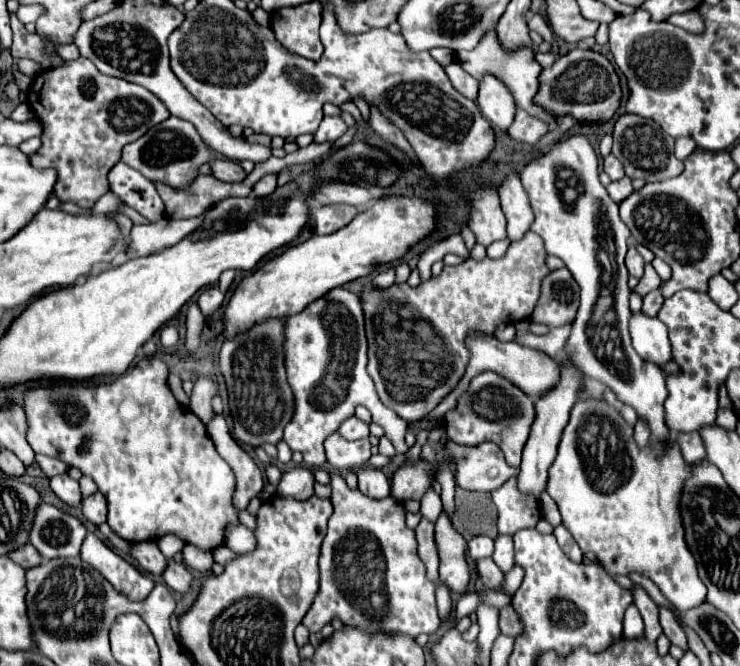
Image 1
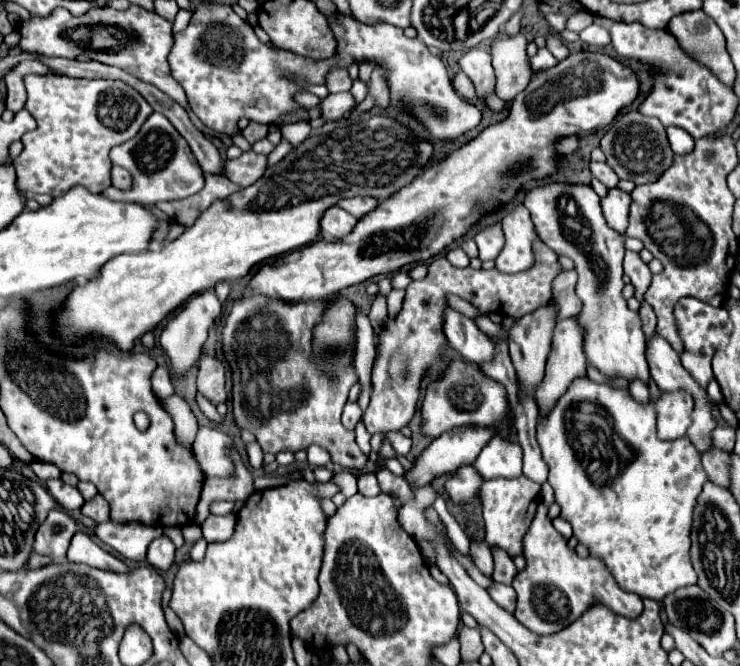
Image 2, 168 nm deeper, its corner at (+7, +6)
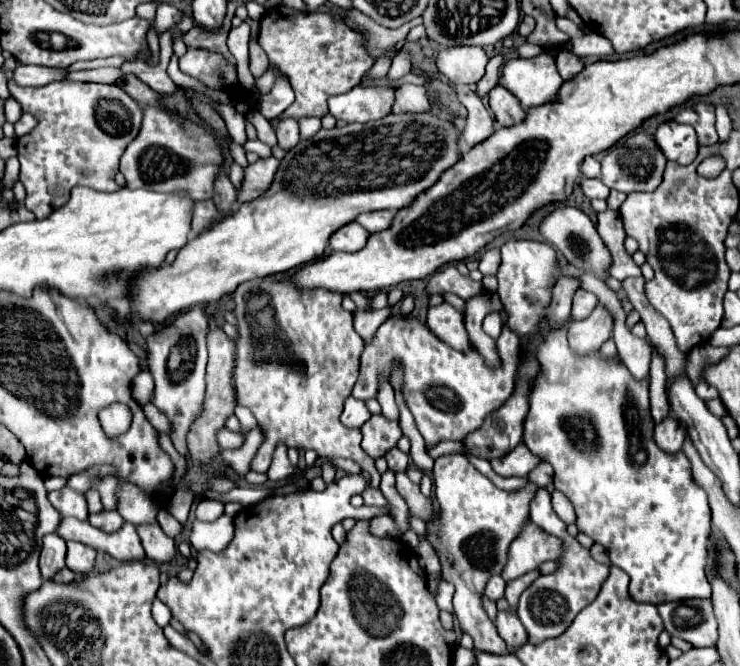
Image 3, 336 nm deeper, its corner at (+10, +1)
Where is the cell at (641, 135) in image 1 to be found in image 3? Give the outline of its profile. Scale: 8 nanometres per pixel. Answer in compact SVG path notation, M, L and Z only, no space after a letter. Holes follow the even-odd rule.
M639 127L637 131L625 135L623 139L619 139L609 151L607 155L601 159L601 181L605 181L605 185L609 189L615 191L623 191L623 193L633 193L633 191L653 191L657 189L657 185L661 183L663 171L665 171L665 155L659 149L659 145L655 143L653 135L647 133L643 127Z

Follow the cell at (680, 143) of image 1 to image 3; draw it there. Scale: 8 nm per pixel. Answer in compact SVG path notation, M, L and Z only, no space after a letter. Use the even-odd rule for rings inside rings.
M661 123L653 137L669 161L689 165L697 157L697 135L689 125Z

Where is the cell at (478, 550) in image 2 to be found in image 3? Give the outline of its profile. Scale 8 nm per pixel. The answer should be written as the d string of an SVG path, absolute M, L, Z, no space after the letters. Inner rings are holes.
M493 575L489 577L487 585L485 585L485 595L493 601L497 601L499 597L503 597L503 591L505 591L505 581L499 577L499 575Z

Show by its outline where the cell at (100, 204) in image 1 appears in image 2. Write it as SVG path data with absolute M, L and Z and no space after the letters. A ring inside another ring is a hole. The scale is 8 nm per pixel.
M160 112L150 114L150 118L144 122L140 132L132 140L120 146L114 146L110 152L110 158L128 160L130 174L132 174L130 190L119 190L112 187L104 190L104 194L112 200L156 204L164 200L182 200L204 188L204 172L198 160L194 158L188 142L178 134L178 130L170 124L170 120Z

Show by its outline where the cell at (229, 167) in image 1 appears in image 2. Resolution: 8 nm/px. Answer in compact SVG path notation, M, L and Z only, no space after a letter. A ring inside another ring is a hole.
M244 152L236 160L226 160L224 172L226 172L226 178L230 178L234 184L238 184L240 188L246 188L264 174L266 164L268 164L268 156L262 156L256 152Z

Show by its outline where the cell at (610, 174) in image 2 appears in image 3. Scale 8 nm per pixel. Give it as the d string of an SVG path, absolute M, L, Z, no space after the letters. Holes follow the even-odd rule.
M583 179L581 189L589 199L607 199L609 187L601 179Z

